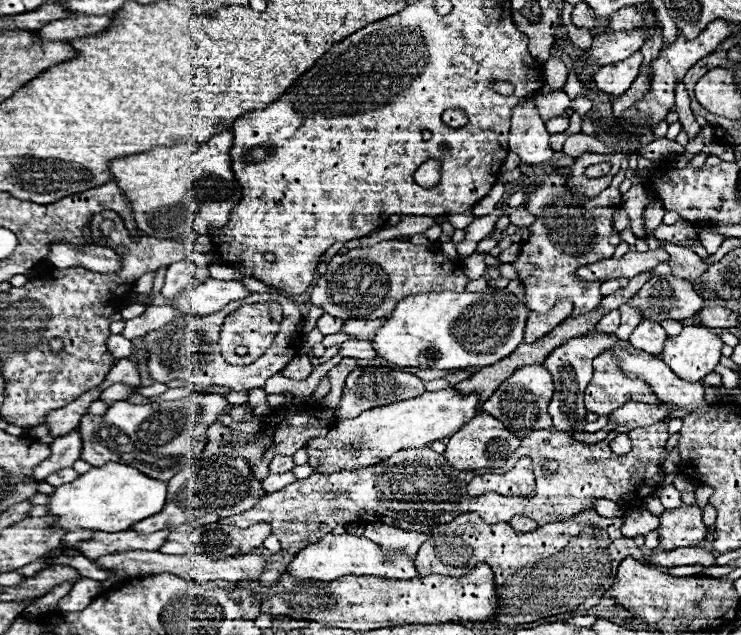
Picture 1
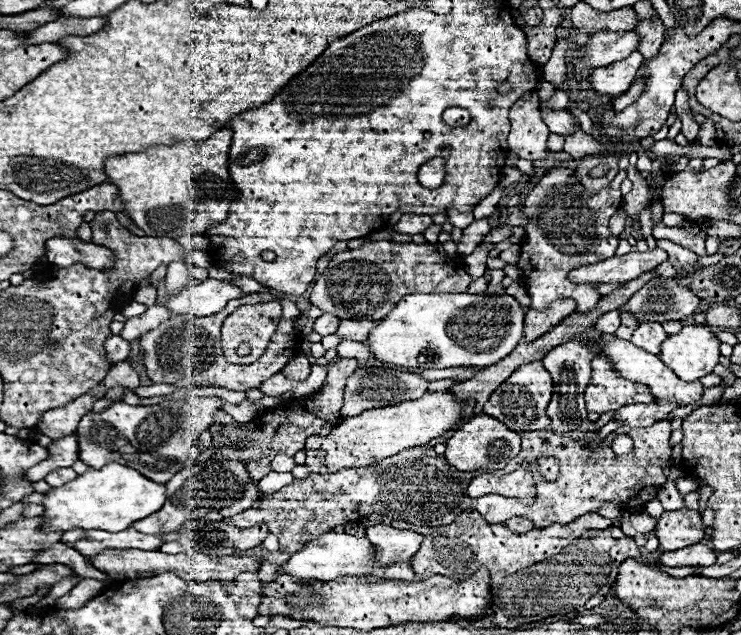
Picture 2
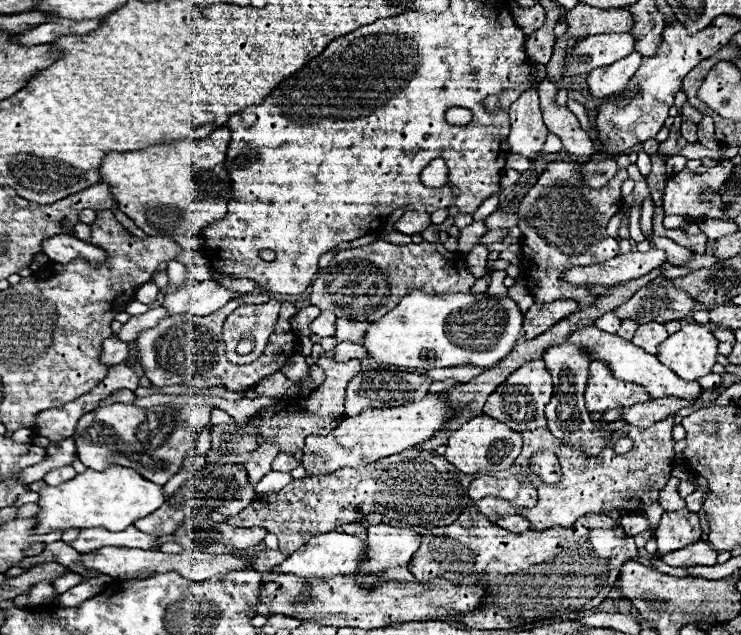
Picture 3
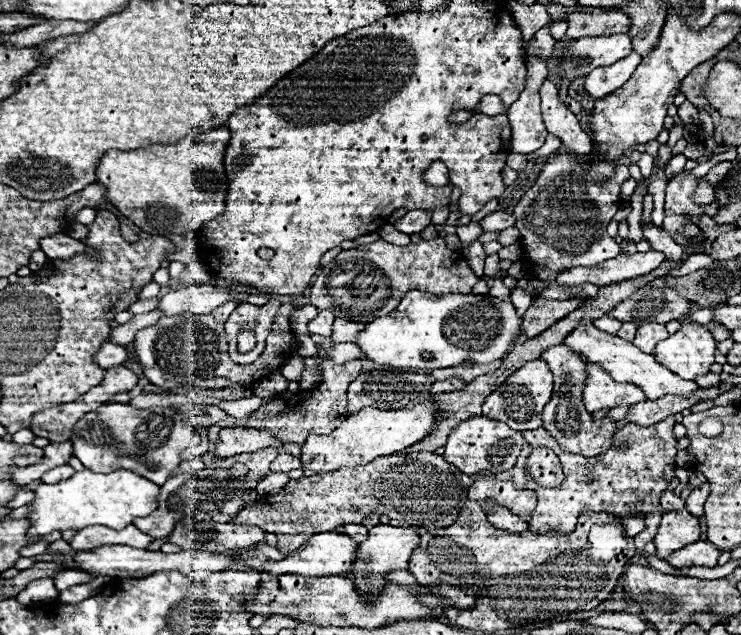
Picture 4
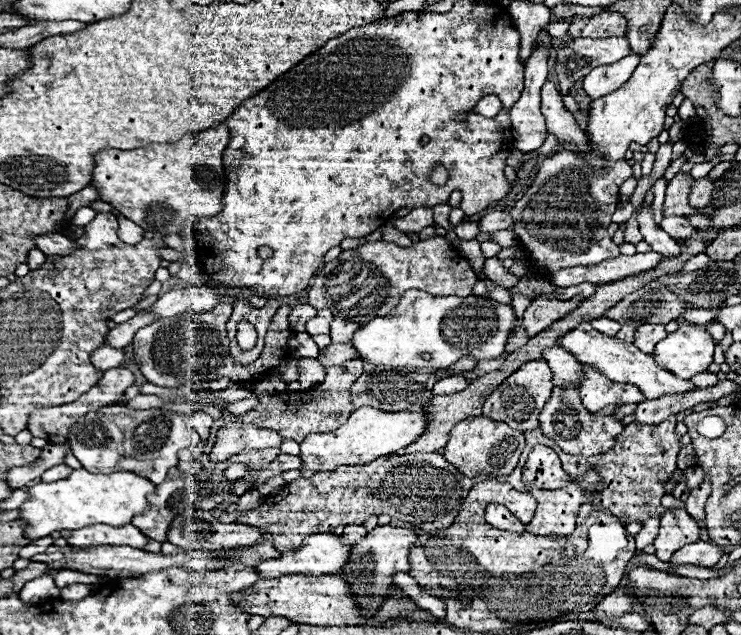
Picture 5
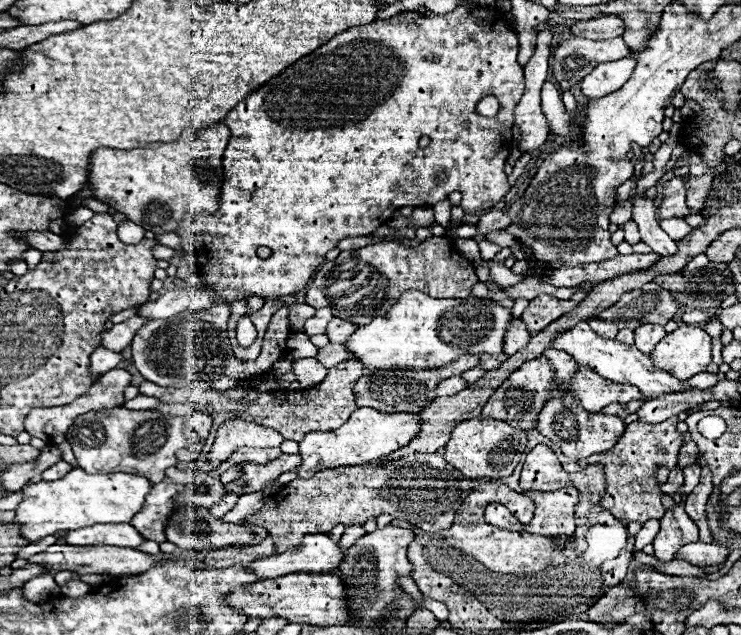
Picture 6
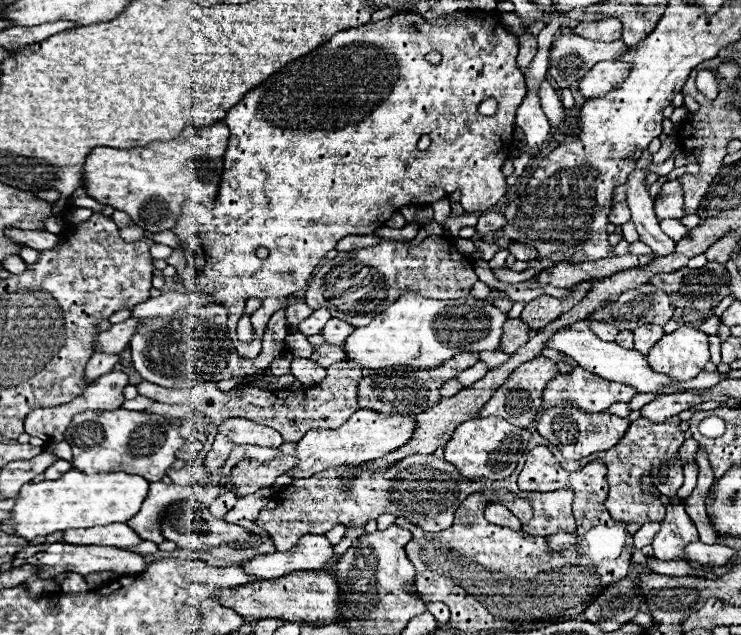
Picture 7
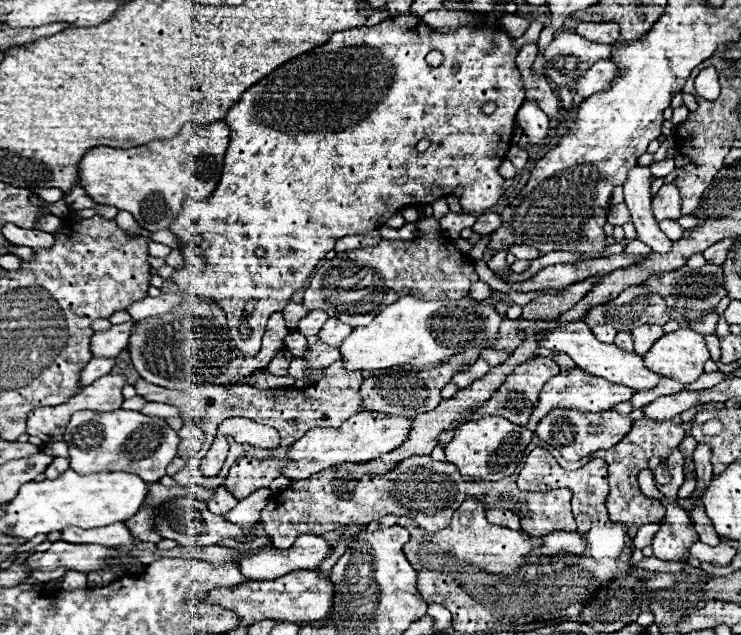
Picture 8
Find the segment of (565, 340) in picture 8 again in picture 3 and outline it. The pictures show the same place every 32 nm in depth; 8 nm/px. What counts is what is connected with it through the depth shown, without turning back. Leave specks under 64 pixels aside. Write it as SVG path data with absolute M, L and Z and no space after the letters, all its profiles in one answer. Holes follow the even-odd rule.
M588 326L588 328L582 328L578 332L574 332L568 342L584 348L590 352L592 360L604 360L612 374L618 378L618 380L626 380L626 382L634 382L634 384L642 384L646 386L648 394L652 398L664 398L664 396L676 396L680 400L698 400L702 388L698 382L686 382L686 380L680 380L668 366L660 364L658 358L654 354L648 354L644 352L642 348L636 348L632 342L624 340L624 338L618 338L616 334L608 334L608 332L600 332L598 328L594 326Z

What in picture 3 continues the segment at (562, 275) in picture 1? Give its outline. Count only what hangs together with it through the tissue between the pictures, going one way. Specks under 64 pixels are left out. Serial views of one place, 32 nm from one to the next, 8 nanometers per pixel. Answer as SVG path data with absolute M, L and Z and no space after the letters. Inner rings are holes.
M568 160L552 162L518 206L518 214L522 218L518 226L524 234L520 265L532 284L530 294L536 306L552 300L574 298L578 302L578 310L584 310L590 308L598 296L592 294L588 286L568 284L562 276L574 266L598 264L618 254L618 240L606 234L606 224L620 210L620 186L628 174L618 172L606 188L588 190L580 172L568 172L568 168L564 168L566 162Z

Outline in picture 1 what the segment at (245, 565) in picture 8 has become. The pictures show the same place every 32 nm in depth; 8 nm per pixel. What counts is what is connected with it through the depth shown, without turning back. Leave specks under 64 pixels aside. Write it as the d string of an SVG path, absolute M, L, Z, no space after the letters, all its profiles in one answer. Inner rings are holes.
M326 534L320 542L308 544L304 550L300 550L292 564L288 566L288 574L296 578L308 578L308 580L322 580L330 582L340 576L356 574L356 576L380 576L380 578L392 578L392 580L408 580L416 578L416 568L414 568L414 558L396 552L396 554L386 554L384 548L374 544L372 540L364 536L352 536L352 534Z

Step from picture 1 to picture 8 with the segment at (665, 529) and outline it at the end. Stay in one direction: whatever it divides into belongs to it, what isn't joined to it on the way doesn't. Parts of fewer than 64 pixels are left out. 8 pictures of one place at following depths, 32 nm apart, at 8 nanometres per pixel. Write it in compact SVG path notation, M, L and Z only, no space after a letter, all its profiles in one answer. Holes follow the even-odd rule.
M668 504L666 514L670 514L670 520L662 522L652 542L654 556L670 562L686 562L688 546L692 546L692 540L698 540L694 524L690 516L686 516L686 510L676 504Z

